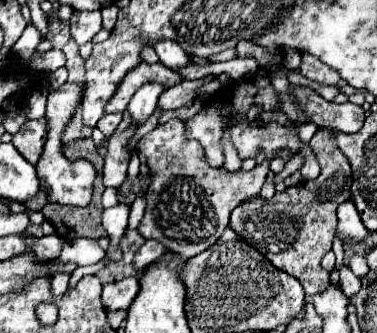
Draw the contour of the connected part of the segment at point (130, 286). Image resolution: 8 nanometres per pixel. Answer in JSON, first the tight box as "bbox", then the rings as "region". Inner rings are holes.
{"bbox":[102,276,140,310],"region":[[[132,276],[132,278],[124,278],[120,282],[106,284],[102,288],[102,304],[108,310],[120,310],[120,308],[126,310],[132,304],[132,300],[136,298],[136,294],[140,292],[138,286],[140,286],[138,276]]]}

